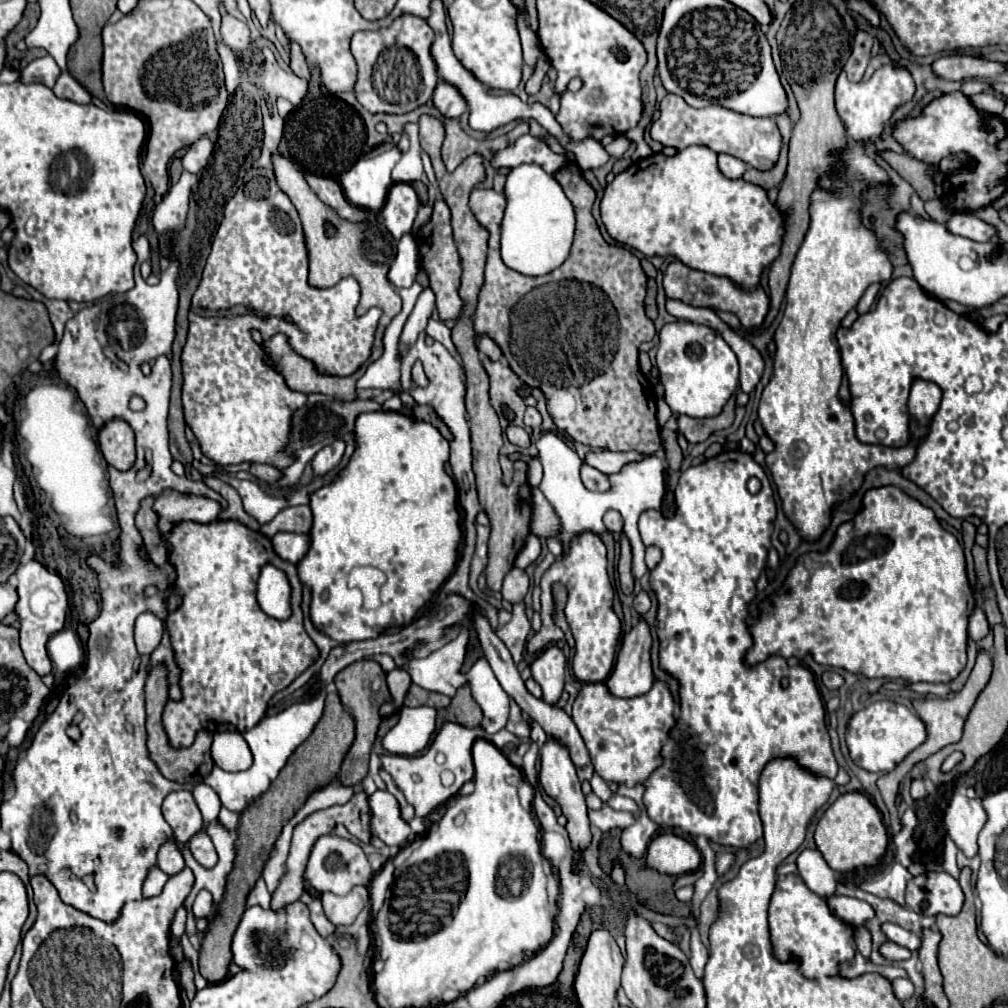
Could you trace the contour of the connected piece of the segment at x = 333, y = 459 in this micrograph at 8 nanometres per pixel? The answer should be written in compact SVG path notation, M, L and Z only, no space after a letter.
M337 440L331 446L325 446L323 450L319 450L315 454L315 458L311 460L313 474L315 476L325 476L327 472L331 472L341 462L343 452L345 452L345 442L341 442L341 440Z

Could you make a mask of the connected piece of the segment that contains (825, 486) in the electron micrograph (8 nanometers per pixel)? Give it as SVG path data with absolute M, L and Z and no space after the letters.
M881 66L871 80L863 82L863 88L849 82L841 72L835 106L849 142L845 148L831 150L831 156L837 158L835 168L819 178L811 194L811 224L793 262L783 320L775 330L775 370L759 402L759 420L775 444L765 464L771 470L785 516L805 542L817 542L823 536L833 518L831 508L837 502L849 500L863 482L863 476L875 466L901 469L915 458L919 439L929 432L929 422L941 402L941 388L937 384L921 378L913 380L907 403L913 439L903 448L885 448L857 440L853 414L843 406L837 392L843 368L835 332L845 314L857 306L867 286L887 282L893 274L893 264L887 252L881 250L879 236L861 222L863 188L859 184L865 184L865 188L877 184L891 186L889 174L865 154L865 146L881 140L887 120L899 106L911 102L913 96L915 80L905 66Z

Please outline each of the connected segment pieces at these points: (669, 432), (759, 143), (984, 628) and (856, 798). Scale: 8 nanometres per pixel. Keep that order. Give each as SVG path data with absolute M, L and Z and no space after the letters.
M665 426L661 430L661 440L663 440L663 450L665 450L665 460L672 470L679 470L683 461L683 453L677 444L677 434L673 428Z
M667 94L659 104L661 116L651 126L651 138L661 142L663 146L671 146L675 150L683 150L687 146L707 146L717 154L731 154L757 170L771 170L777 164L781 150L781 134L771 116L753 118L747 114L739 114L727 110L719 104L711 104L707 108L691 108L681 96Z
M975 608L975 612L969 618L969 638L975 640L975 642L979 642L987 634L989 634L989 624L987 624L985 612L981 608Z
M863 792L841 794L823 814L815 828L815 842L827 864L837 872L849 872L875 864L887 848L887 830L879 810Z

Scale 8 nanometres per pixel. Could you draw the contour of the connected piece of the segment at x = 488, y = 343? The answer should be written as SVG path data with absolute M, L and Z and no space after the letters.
M483 336L483 338L479 338L477 340L477 348L489 358L489 360L493 360L493 362L497 362L497 360L501 360L501 350L499 350L499 346L491 340L491 338L487 338L487 336Z

